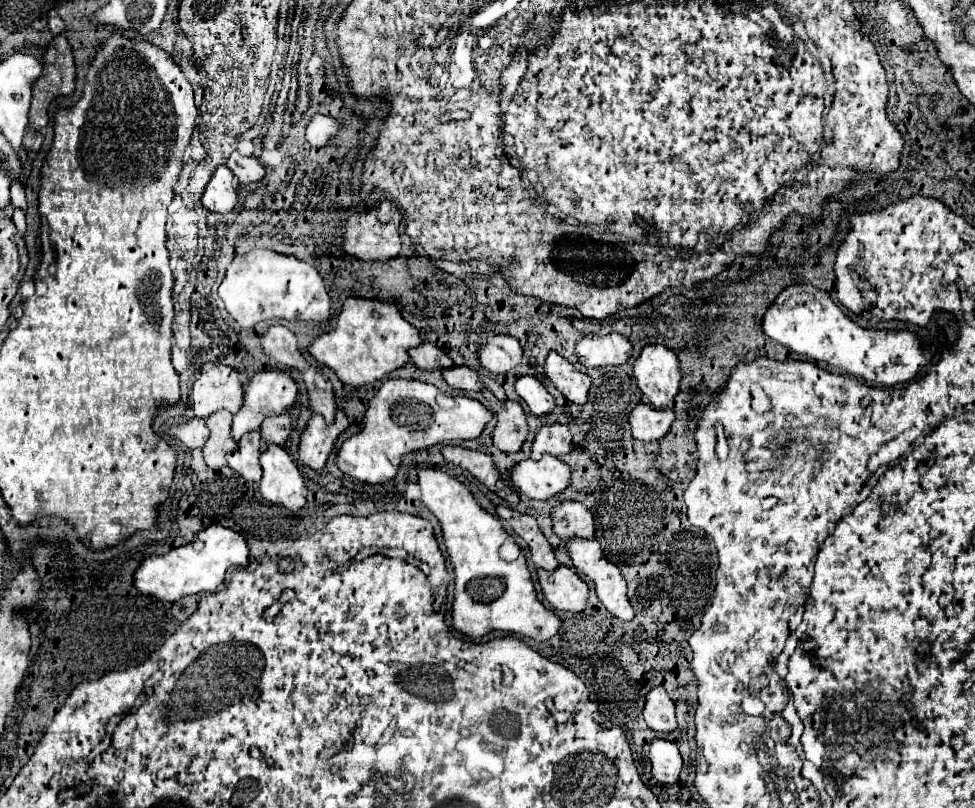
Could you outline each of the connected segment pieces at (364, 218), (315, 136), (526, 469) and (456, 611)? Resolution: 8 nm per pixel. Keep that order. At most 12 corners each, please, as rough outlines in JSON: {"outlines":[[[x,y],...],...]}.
{"outlines":[[[375,209],[352,213],[342,247],[348,255],[400,255],[398,225]],[[312,115],[306,141],[322,147],[341,129],[328,115]],[[544,455],[510,469],[512,483],[532,499],[564,491],[570,469]],[[420,469],[456,575],[452,627],[546,641],[560,619],[468,487]]]}

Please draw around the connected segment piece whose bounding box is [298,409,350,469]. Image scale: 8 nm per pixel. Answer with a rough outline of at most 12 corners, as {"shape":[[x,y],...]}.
{"shape":[[342,409],[328,425],[312,413],[300,435],[300,461],[322,469],[350,423]]}

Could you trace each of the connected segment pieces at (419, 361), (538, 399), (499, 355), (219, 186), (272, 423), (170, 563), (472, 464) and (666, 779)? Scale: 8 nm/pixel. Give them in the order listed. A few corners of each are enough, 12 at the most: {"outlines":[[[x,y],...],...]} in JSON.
{"outlines":[[[420,343],[410,361],[420,369],[452,367],[446,351],[432,343]],[[518,375],[514,387],[534,415],[554,409],[536,377]],[[494,333],[478,351],[480,365],[506,373],[522,361],[512,335]],[[218,165],[202,193],[202,205],[226,213],[236,207],[232,171]],[[288,413],[260,425],[262,451],[268,443],[284,445],[290,435]],[[210,525],[150,555],[136,589],[160,601],[216,591],[248,565],[246,541]],[[446,445],[446,461],[470,471],[494,491],[502,475],[490,455]],[[652,739],[652,777],[676,783],[682,757],[674,743]]]}

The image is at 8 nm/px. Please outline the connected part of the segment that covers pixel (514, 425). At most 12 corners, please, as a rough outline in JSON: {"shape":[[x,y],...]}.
{"shape":[[504,401],[492,433],[500,451],[520,451],[528,437],[524,409]]}

